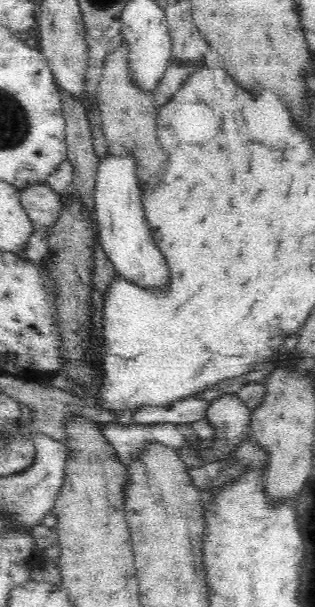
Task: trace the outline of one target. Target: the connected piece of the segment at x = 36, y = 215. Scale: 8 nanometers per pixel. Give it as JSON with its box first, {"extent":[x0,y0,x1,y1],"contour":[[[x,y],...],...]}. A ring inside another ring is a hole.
{"extent":[20,184,62,228],"contour":[[[32,184],[20,191],[21,204],[32,222],[50,228],[62,210],[61,195],[47,184]]]}

